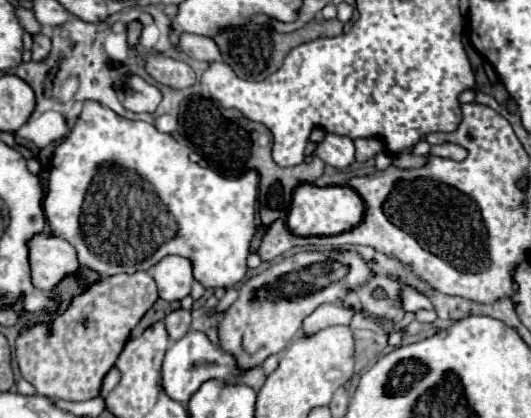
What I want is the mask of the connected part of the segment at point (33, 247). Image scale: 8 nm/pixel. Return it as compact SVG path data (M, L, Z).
M36 234L30 242L30 268L36 288L52 294L70 274L80 270L76 250L62 238Z

